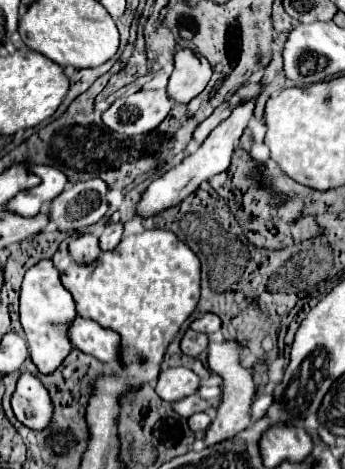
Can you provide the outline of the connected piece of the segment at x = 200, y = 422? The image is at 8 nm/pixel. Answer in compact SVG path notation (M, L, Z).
M197 413L197 415L189 417L189 427L193 431L205 431L209 427L209 423L211 423L211 417L207 413Z

